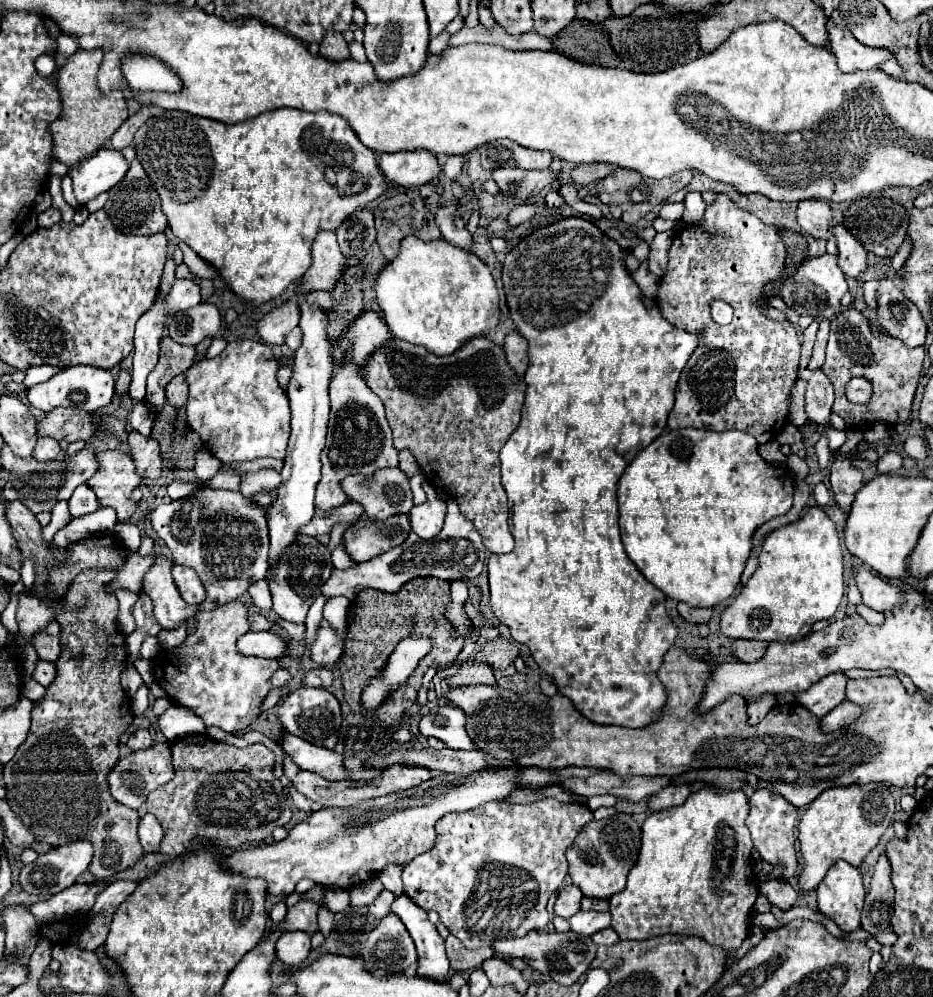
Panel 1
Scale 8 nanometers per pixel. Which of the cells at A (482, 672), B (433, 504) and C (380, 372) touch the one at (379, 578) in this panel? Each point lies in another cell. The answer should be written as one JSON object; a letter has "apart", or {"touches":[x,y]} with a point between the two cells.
{"A":"apart","B":{"touches":[441,529]},"C":{"touches":[468,520]}}

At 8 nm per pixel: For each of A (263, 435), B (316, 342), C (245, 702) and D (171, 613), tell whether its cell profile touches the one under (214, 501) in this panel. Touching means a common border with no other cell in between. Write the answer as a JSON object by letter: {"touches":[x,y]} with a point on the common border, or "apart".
{"A":"apart","B":{"touches":[268,539]},"C":{"touches":[207,611]},"D":{"touches":[193,614]}}

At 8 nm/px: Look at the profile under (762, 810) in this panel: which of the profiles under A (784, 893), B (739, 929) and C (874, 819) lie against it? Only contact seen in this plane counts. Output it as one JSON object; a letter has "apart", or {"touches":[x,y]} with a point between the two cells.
{"A":{"touches":[784,880]},"B":{"touches":[747,825]},"C":{"touches":[795,828]}}

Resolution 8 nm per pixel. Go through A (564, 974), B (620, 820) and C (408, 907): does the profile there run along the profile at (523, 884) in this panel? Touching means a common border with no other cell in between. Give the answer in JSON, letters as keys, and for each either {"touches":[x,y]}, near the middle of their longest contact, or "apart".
{"A":{"touches":[520,936]},"B":{"touches":[572,844]},"C":{"touches":[415,902]}}

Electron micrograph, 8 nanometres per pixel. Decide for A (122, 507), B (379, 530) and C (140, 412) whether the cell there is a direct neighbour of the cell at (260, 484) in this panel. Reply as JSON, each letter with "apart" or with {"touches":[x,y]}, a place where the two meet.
{"A":"apart","B":"apart","C":"apart"}

